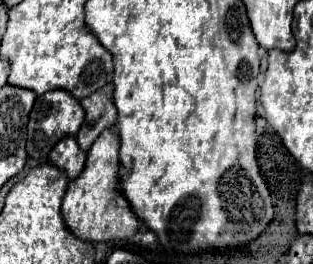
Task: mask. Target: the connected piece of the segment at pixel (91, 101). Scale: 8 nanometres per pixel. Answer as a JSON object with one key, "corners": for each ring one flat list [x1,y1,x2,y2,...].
{"corners":[[107,84,95,94,83,98,81,106,85,108,85,120,77,132,77,140,79,140,79,146,87,152,91,144,95,142,95,138,105,128,117,122,117,108,113,102,113,84]]}

